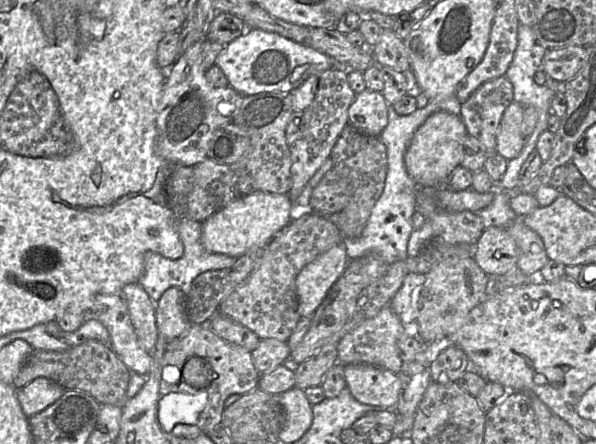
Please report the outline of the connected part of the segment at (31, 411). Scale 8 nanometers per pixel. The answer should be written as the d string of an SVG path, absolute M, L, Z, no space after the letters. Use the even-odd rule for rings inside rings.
M39 377L17 389L17 398L24 414L29 418L60 399L65 390L48 378Z

